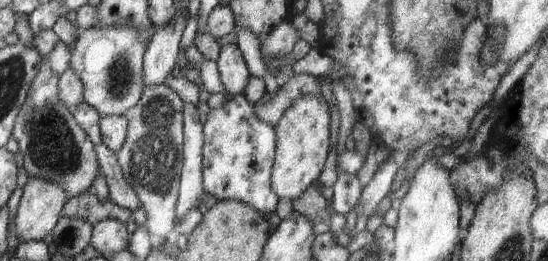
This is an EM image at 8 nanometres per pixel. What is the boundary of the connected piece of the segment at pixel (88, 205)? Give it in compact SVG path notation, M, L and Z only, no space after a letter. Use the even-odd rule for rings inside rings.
M91 189L68 198L62 217L84 219L92 226L110 217L127 224L128 220L133 218L133 212L116 204L110 197L101 201Z

